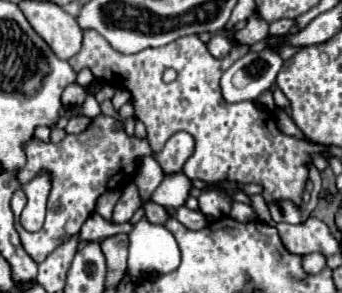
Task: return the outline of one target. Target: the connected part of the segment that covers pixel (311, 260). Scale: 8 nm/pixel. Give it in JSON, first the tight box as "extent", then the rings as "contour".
{"extent":[302,253,326,273],"contour":[[[310,253],[308,257],[304,257],[304,263],[302,265],[304,265],[304,269],[308,273],[318,273],[326,265],[326,259],[320,253]]]}

